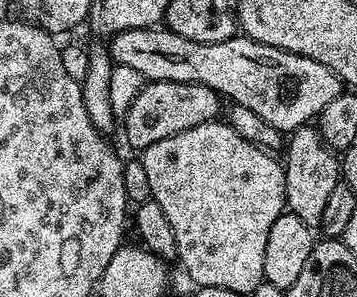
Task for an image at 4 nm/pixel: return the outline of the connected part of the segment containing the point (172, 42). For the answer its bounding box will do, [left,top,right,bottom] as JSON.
[109,26,314,133]

